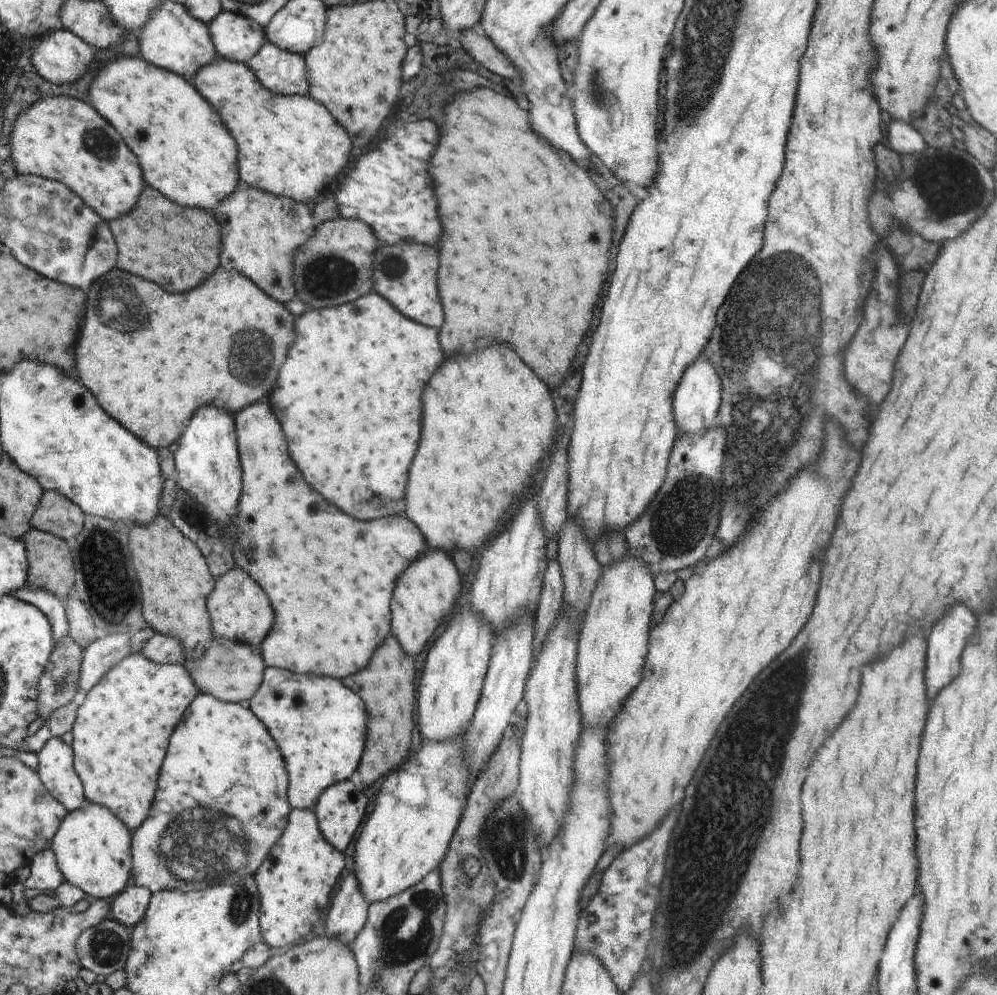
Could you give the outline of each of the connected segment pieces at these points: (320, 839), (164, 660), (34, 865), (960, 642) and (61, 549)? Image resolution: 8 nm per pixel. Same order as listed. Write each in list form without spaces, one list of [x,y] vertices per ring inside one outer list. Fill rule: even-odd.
[[[293,809],[289,814],[288,827],[284,830],[284,836],[276,845],[272,846],[272,852],[262,861],[255,872],[257,886],[262,886],[262,928],[261,935],[264,942],[270,948],[282,948],[286,944],[296,944],[310,934],[312,926],[318,922],[320,914],[328,908],[330,894],[342,876],[344,870],[344,856],[338,852],[322,834],[317,815],[311,809]]]
[[[155,633],[149,637],[140,651],[150,662],[159,665],[173,664],[182,665],[186,658],[183,653],[181,642],[170,635]]]
[[[51,849],[42,850],[41,853],[38,853],[28,867],[30,874],[23,882],[25,888],[53,891],[65,881]]]
[[[956,604],[934,628],[928,638],[928,652],[926,652],[926,690],[928,690],[928,700],[934,700],[934,696],[950,684],[958,672],[960,672],[960,654],[979,628],[978,621],[970,610],[966,610],[962,604]]]
[[[31,528],[21,539],[25,542],[25,549],[29,555],[28,585],[26,588],[42,589],[59,598],[64,604],[64,601],[72,596],[70,590],[75,587],[75,566],[72,566],[73,556],[70,556],[70,552],[68,552],[68,544],[65,540],[60,540],[58,536],[34,528]]]

